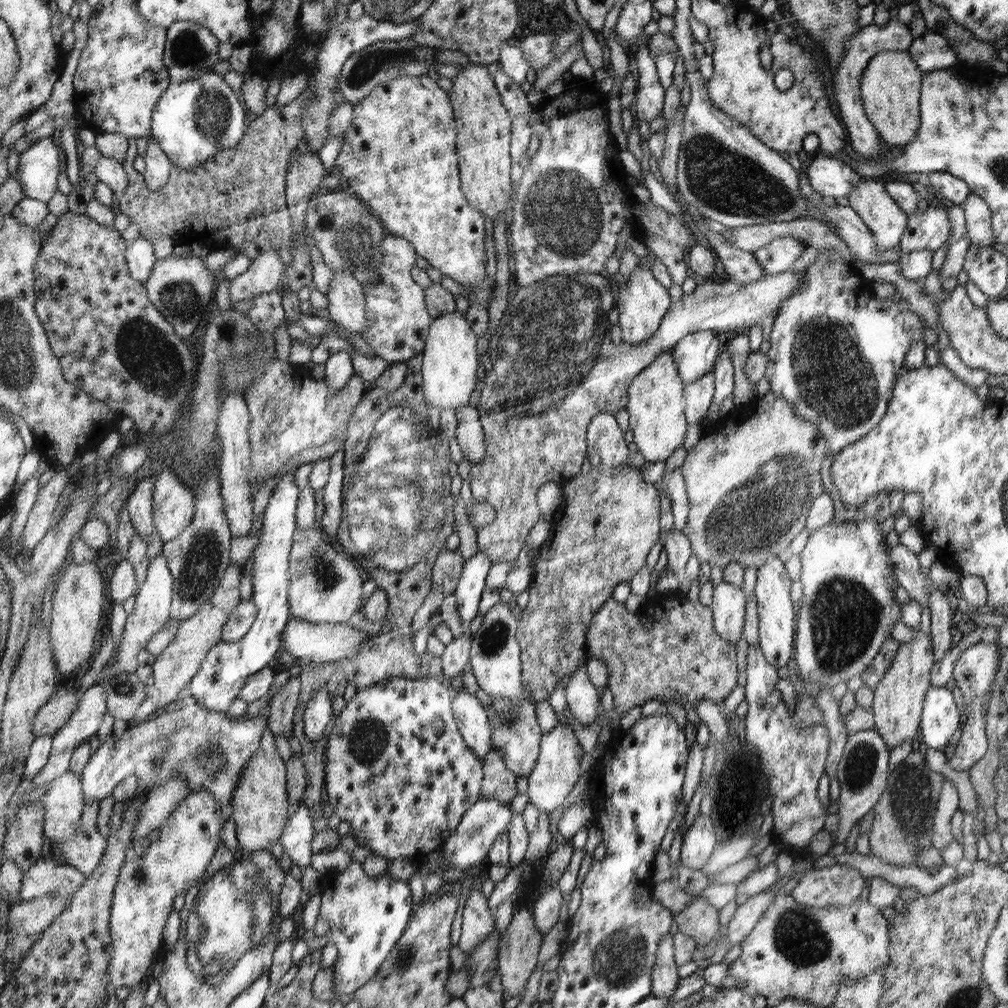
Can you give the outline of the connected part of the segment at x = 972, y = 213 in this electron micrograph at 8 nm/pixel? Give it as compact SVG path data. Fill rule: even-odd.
M970 194L961 205L965 214L965 227L972 245L992 247L996 236L991 228L991 212L988 204L976 194Z

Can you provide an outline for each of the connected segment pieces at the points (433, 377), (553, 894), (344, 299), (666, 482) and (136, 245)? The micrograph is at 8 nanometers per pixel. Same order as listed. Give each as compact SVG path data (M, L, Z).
M457 309L434 317L426 347L422 352L421 376L423 398L426 404L440 410L456 409L468 406L470 394L478 380L478 350L476 350L476 332L465 314Z
M558 884L547 888L534 904L533 913L536 929L543 935L549 932L561 920L562 910L568 898L560 891Z
M350 269L336 273L326 296L331 320L344 330L362 335L368 327L366 294L354 273Z
M679 471L664 474L660 480L660 497L668 495L674 518L675 530L682 531L688 523L689 500L686 492L686 482Z
M142 237L130 241L127 244L126 257L128 272L131 273L132 278L145 285L148 278L151 278L156 264L152 243Z

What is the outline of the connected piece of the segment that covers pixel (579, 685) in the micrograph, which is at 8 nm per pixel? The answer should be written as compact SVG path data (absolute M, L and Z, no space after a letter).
M582 665L570 677L565 689L568 710L580 724L588 726L596 720L598 712L602 710L598 687L590 682L586 665Z

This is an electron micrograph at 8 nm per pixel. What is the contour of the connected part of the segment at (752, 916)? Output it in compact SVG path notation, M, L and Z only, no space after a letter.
M771 888L767 889L764 893L748 898L744 904L738 907L728 924L728 942L731 947L740 945L749 936L775 898L775 894L771 892Z

